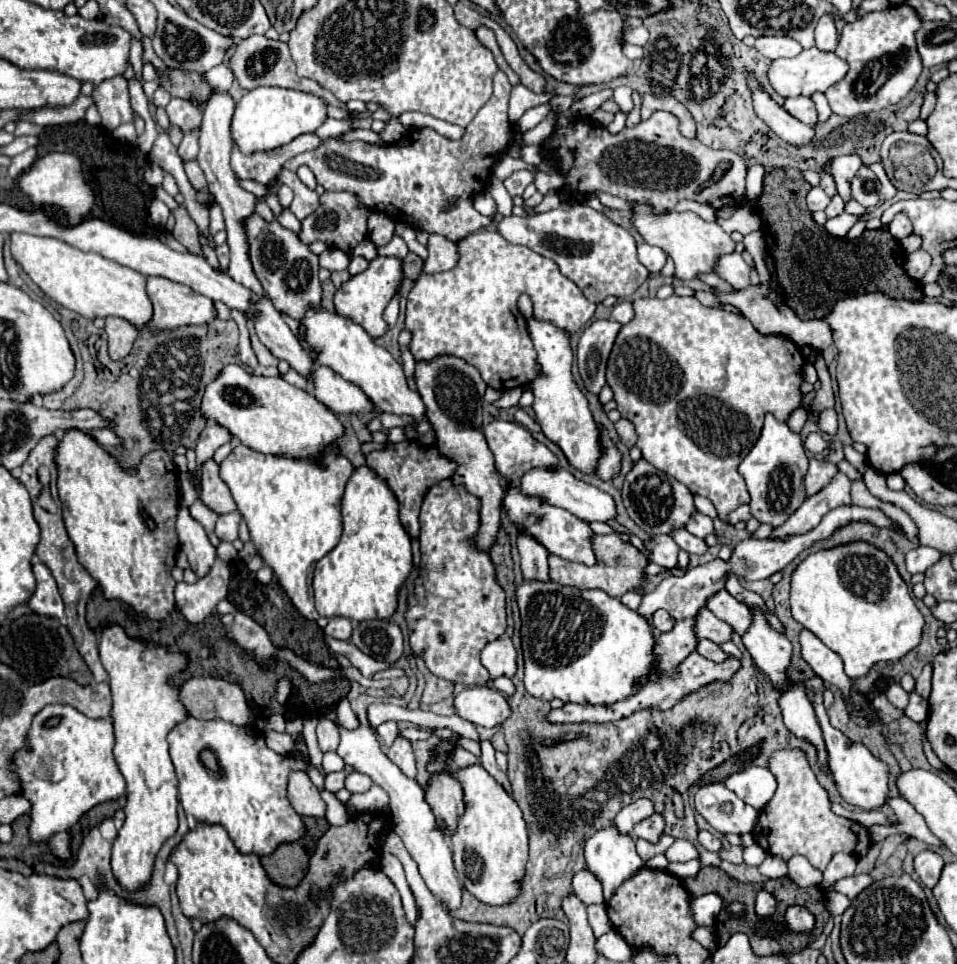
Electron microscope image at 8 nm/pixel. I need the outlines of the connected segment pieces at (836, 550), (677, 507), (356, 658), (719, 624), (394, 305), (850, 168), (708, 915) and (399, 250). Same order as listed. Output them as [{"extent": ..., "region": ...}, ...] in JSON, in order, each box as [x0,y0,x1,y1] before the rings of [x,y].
[{"extent":[790,541,924,677],"region":[[[866,541],[842,543],[830,549],[810,553],[792,573],[790,581],[790,609],[792,617],[836,651],[844,661],[848,677],[864,677],[878,661],[896,661],[920,643],[924,617],[914,605],[904,579],[900,577],[892,559],[878,547]]]},{"extent":[622,459,696,537],"region":[[[644,459],[634,463],[632,471],[626,475],[626,481],[622,487],[622,499],[624,499],[624,507],[626,507],[628,515],[650,537],[670,535],[672,531],[686,527],[690,517],[696,513],[694,497],[688,491],[688,487],[678,483],[674,477],[666,475],[664,471],[658,471],[656,467],[652,467]]]},{"extent":[328,639,392,677],"region":[[[330,639],[330,641],[328,641],[328,647],[330,647],[330,651],[334,651],[334,653],[346,655],[346,657],[350,659],[350,663],[352,663],[354,667],[358,667],[364,677],[372,677],[372,675],[376,675],[378,671],[384,671],[384,669],[390,669],[390,667],[392,667],[390,663],[378,661],[378,659],[374,659],[374,657],[358,651],[358,647],[354,647],[354,643],[350,643],[350,641]]]},{"extent":[696,607,734,643],"region":[[[706,607],[702,611],[698,611],[696,615],[698,623],[696,623],[696,631],[698,631],[698,637],[700,639],[710,639],[714,643],[726,643],[726,641],[732,641],[732,635],[734,635],[734,629],[718,619],[714,613],[710,613]]]},{"extent":[384,293,400,327],"region":[[[396,293],[396,295],[392,297],[392,301],[388,303],[388,307],[386,307],[386,311],[384,311],[384,319],[386,319],[386,323],[388,323],[390,327],[394,327],[396,319],[398,319],[398,309],[400,309],[400,293]]]},{"extent":[830,153,862,201],"region":[[[848,153],[848,155],[840,155],[832,161],[830,165],[830,173],[836,181],[838,187],[838,195],[848,201],[850,199],[850,179],[856,175],[856,171],[862,167],[862,159],[858,153]]]},{"extent":[692,893,724,925],"region":[[[704,893],[692,899],[692,915],[698,925],[714,925],[718,913],[724,907],[724,899],[718,893]]]},{"extent":[378,235,408,261],"region":[[[394,235],[388,245],[378,249],[378,255],[382,255],[382,257],[398,257],[402,261],[408,255],[408,247],[406,247],[406,243],[400,237]]]}]

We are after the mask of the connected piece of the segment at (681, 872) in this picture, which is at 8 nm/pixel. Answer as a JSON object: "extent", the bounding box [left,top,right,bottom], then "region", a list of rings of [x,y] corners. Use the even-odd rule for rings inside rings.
{"extent":[666,859,702,879],"region":[[[694,859],[694,861],[690,861],[690,863],[670,863],[670,865],[666,867],[666,871],[668,871],[668,873],[678,875],[680,879],[694,877],[694,875],[696,875],[700,869],[702,869],[700,859]]]}

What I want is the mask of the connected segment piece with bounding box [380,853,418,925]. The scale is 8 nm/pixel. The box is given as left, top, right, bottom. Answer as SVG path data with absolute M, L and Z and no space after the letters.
M382 853L380 857L380 869L390 877L390 881L396 885L400 897L402 897L402 903L404 903L404 911L406 911L406 917L408 921L414 925L416 923L416 917L418 917L418 909L416 909L416 903L414 903L414 897L412 897L412 891L408 887L408 881L404 877L404 869L402 869L402 863L392 855L392 853Z

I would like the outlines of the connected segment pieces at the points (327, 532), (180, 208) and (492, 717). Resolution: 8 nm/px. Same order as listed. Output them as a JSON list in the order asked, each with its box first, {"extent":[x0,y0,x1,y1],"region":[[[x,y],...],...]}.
[{"extent":[220,445,354,621],"region":[[[238,445],[220,463],[220,477],[232,491],[238,511],[250,529],[252,543],[264,563],[272,567],[294,607],[312,621],[320,615],[312,603],[310,585],[306,585],[308,571],[322,555],[338,545],[342,535],[340,501],[352,471],[354,467],[348,457],[334,445],[322,449],[320,457],[304,459],[264,455],[246,445]]]},{"extent":[156,187,202,255],"region":[[[156,187],[156,199],[164,201],[168,205],[168,209],[172,211],[174,219],[176,219],[176,225],[172,229],[174,237],[194,255],[202,255],[202,245],[200,245],[200,239],[198,239],[198,227],[196,223],[192,221],[192,217],[188,215],[188,209],[186,209],[186,203],[176,203],[176,199],[172,195],[168,195],[164,191],[164,187]]]},{"extent":[454,685,510,727],"region":[[[486,685],[462,689],[454,697],[454,711],[458,717],[480,727],[496,727],[510,715],[504,695]]]}]

